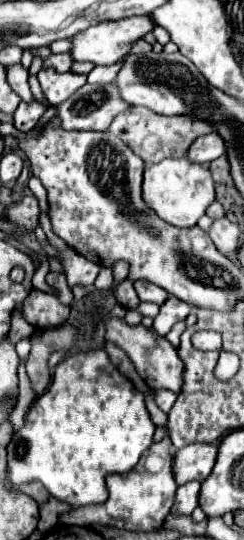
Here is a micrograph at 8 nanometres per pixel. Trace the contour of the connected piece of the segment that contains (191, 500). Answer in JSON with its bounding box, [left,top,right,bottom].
[171,481,201,517]

